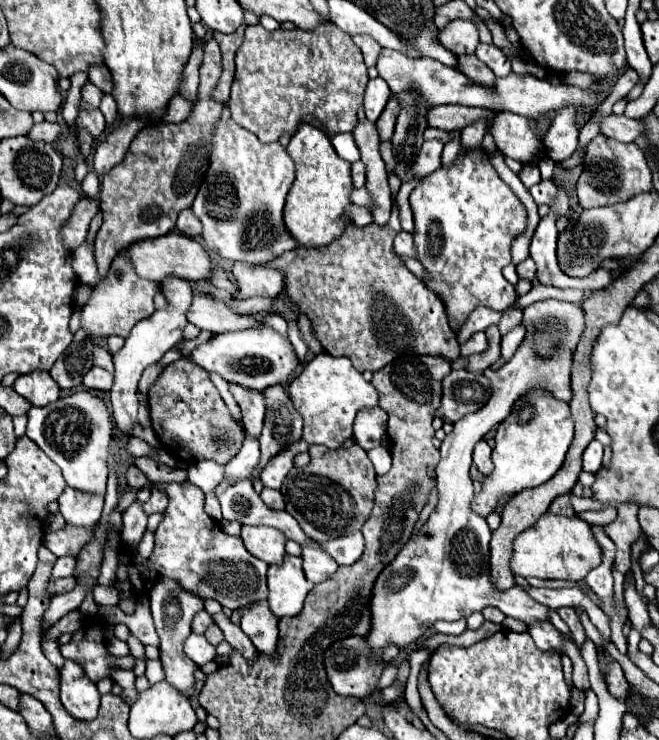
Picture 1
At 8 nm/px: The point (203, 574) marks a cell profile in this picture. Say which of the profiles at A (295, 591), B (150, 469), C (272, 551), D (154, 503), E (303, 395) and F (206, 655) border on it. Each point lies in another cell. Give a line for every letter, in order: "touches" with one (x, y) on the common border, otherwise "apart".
A: touches (266, 582)
B: touches (171, 482)
C: touches (251, 553)
D: touches (166, 496)
E: apart
F: apart

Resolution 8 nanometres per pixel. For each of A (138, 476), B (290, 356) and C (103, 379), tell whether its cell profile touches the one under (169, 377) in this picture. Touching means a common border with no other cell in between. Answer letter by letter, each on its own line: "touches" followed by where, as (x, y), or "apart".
A: apart
B: touches (198, 365)
C: apart

